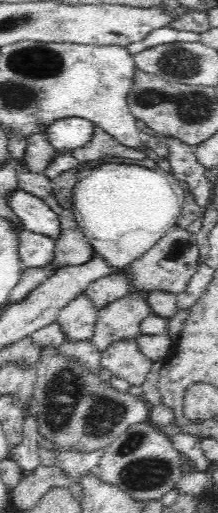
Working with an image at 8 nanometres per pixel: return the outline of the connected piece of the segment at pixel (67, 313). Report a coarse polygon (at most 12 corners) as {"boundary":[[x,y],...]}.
{"boundary":[[81,293],[58,312],[66,341],[92,341],[97,315]]}

